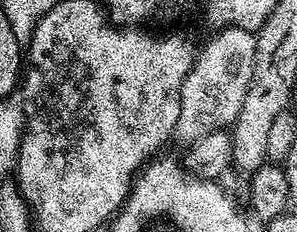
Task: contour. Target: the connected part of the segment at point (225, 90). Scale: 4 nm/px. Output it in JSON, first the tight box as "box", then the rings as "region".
{"box":[176,26,256,144],"region":[[[227,26],[219,29],[218,34],[206,47],[201,47],[200,53],[195,57],[194,66],[180,91],[180,120],[176,131],[177,137],[183,138],[186,144],[202,141],[218,130],[233,127],[240,112],[240,104],[244,104],[244,96],[248,92],[248,84],[252,80],[252,68],[256,60],[256,37],[251,31],[241,30],[239,26]]]}

